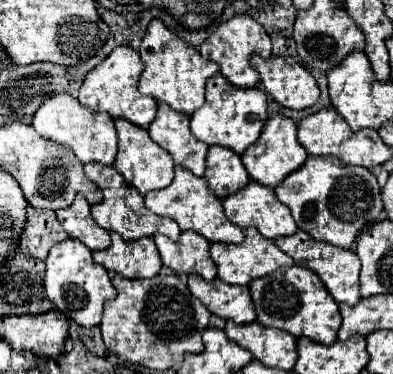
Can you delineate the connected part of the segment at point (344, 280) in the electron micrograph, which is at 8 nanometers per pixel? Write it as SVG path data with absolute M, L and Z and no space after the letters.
M297 230L293 236L281 236L275 240L275 244L285 252L289 254L295 264L303 264L307 266L309 270L317 272L321 276L321 282L327 286L329 294L341 304L357 304L357 300L361 298L359 296L359 270L361 270L361 262L359 262L359 256L351 250L345 250L345 248L339 248L339 246L333 246L333 244L325 244L325 242L319 242L315 238L311 238L307 232L303 230Z

